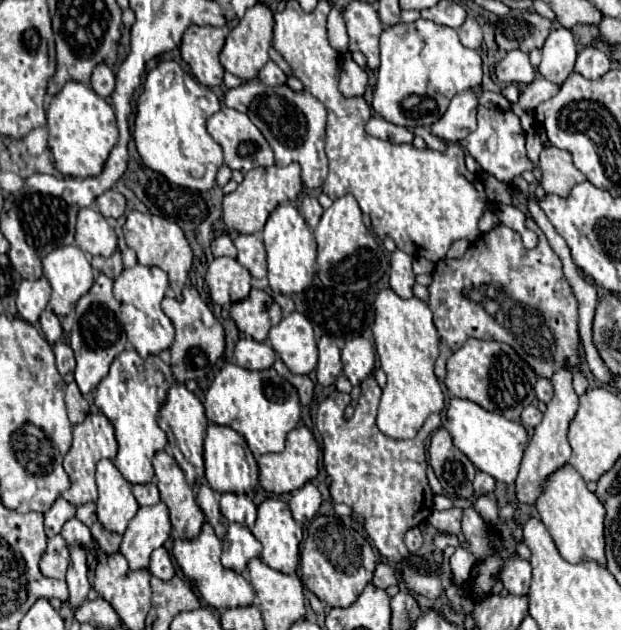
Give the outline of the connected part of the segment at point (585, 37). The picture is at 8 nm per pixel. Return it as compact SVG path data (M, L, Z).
M574 25L572 33L578 39L578 43L582 43L582 45L590 45L590 43L598 41L598 27L594 27L594 25Z

